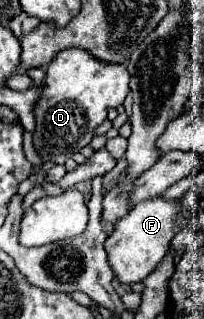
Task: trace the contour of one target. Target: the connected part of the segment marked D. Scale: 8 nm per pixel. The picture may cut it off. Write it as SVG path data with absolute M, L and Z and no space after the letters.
M68 48L46 66L46 90L36 104L34 148L42 162L64 164L92 140L92 130L106 120L108 108L116 108L130 92L130 74L124 64L106 64L84 48Z

